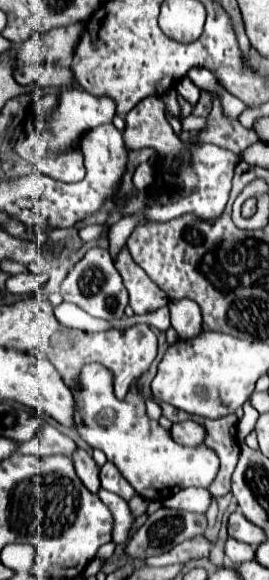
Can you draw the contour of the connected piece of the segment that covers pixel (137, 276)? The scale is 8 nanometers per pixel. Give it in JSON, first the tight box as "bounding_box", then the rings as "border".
{"bounding_box":[116,247,168,313],"border":[[[126,247],[118,255],[116,269],[120,271],[120,275],[124,279],[124,287],[130,293],[130,307],[134,309],[134,313],[156,311],[156,309],[160,309],[162,305],[168,303],[168,299],[162,293],[162,289],[158,289],[150,281],[150,277],[134,263],[134,259],[130,257]]]}

